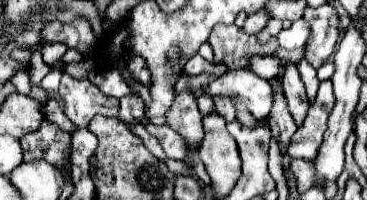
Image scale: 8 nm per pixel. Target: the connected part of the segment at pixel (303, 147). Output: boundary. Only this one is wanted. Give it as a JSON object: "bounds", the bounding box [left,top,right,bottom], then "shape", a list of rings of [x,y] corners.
{"bounds":[288,82,334,162],"shape":[[[320,82],[320,90],[316,96],[316,102],[310,106],[308,116],[304,120],[304,126],[296,130],[288,154],[292,158],[302,158],[312,162],[318,154],[318,148],[322,144],[322,136],[326,132],[326,118],[330,116],[330,106],[334,106],[334,92],[332,82]]]}

